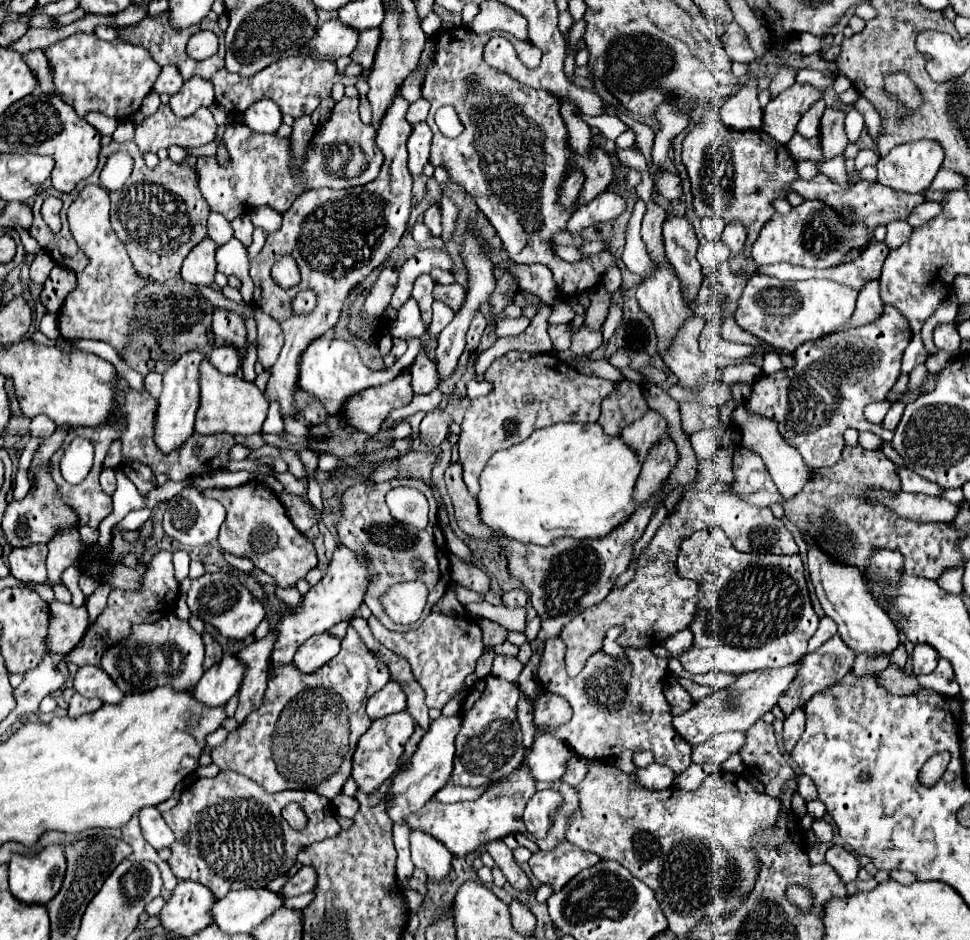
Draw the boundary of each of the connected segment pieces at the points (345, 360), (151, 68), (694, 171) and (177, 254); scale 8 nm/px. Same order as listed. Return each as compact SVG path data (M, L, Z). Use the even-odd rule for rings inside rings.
M317 338L305 352L303 352L303 360L301 360L301 376L299 376L299 384L303 390L311 392L313 396L317 396L317 400L323 404L323 408L327 410L329 418L335 418L343 428L351 428L343 416L345 410L345 402L355 396L357 392L363 392L372 386L378 386L392 380L405 368L411 366L413 358L417 356L421 348L419 338L409 338L407 340L407 352L405 352L405 360L396 360L392 367L387 370L369 370L357 352L357 346L351 340L327 340L327 338Z
M77 32L49 48L45 54L53 66L53 80L57 92L63 100L75 108L75 112L85 118L87 112L101 112L119 120L129 118L141 108L143 98L151 92L161 66L149 56L147 48L113 40L99 40L95 34Z
M707 108L701 122L695 124L683 140L683 164L689 172L697 216L719 216L725 224L743 224L747 230L747 258L751 258L751 246L759 236L759 230L775 214L773 202L785 198L789 194L789 184L799 178L787 146L777 144L769 134L765 140L761 130L727 128L719 114L715 114L715 108Z
M111 142L109 146L101 148L97 170L93 172L93 176L89 176L89 180L83 180L79 188L87 184L99 184L99 172L103 170L107 158L115 152L127 152L135 160L133 174L127 184L119 192L109 192L111 222L115 224L115 230L119 232L119 238L123 240L131 256L135 272L139 272L141 278L147 282L181 280L181 264L191 248L207 238L207 218L211 214L207 200L199 192L197 166L189 166L187 162L177 164L173 160L163 160L157 164L155 170L151 170L145 166L143 156L133 142Z

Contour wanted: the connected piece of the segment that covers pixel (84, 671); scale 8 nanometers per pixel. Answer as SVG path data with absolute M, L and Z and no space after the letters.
M83 666L77 670L73 680L75 690L85 698L99 698L109 704L119 704L123 698L123 692L113 684L107 672L103 672L99 666Z

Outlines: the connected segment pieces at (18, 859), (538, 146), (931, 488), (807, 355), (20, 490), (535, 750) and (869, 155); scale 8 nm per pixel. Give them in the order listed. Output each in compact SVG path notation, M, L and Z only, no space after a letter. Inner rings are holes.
M51 844L35 854L13 854L9 862L9 890L25 904L47 904L61 888L65 876L65 856L59 844Z
M449 28L441 32L439 42L427 40L421 64L427 64L429 60L429 68L421 92L423 98L431 102L427 116L427 124L433 130L429 162L433 166L445 164L449 178L461 184L477 200L477 206L495 226L511 260L517 264L539 262L549 266L559 290L571 296L595 286L607 266L615 264L615 256L609 250L603 250L601 254L593 255L593 262L587 258L585 262L567 264L553 252L551 236L564 231L571 217L559 202L563 180L569 176L571 166L581 168L587 178L579 198L573 202L573 213L609 188L613 164L609 154L595 144L591 144L589 156L571 150L567 126L559 114L559 100L553 92L519 86L507 74L499 74L483 62L483 46L495 35L507 36L507 33L476 34L465 28ZM471 72L475 72L481 82L475 90L467 88L467 74ZM441 104L455 106L465 126L459 138L445 138L439 132L433 116Z
M897 466L897 476L901 480L903 492L921 492L921 494L929 494L929 496L941 496L941 488L937 484L917 476L915 472L911 472L905 466Z
M887 304L883 314L871 324L801 344L793 352L795 366L761 376L753 384L753 394L747 404L753 412L777 420L781 434L813 468L833 466L841 456L843 432L847 428L875 432L883 442L893 438L893 430L869 422L863 410L871 402L887 400L889 390L901 374L901 358L909 346L911 334L909 320Z
M17 470L15 476L15 488L13 488L13 498L23 500L25 494L29 494L29 480L27 480L27 470Z
M535 736L535 744L525 756L525 762L529 764L535 780L553 782L561 780L567 772L567 762L571 756L573 754L565 742L549 736Z
M865 150L865 151L860 151L856 158L854 159L854 168L857 171L862 170L862 166L865 165L873 165L871 164L871 161L875 161L875 153L872 150Z

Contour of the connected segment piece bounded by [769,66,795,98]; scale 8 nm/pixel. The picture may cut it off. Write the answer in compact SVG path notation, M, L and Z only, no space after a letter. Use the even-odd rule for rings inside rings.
M781 66L777 76L773 78L771 86L769 86L769 92L771 92L771 98L775 98L777 94L781 94L783 90L787 90L791 84L795 82L795 70L787 68L787 66Z

